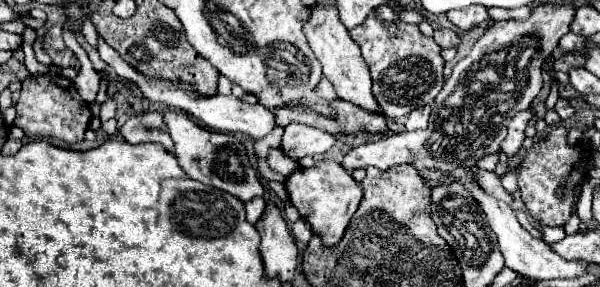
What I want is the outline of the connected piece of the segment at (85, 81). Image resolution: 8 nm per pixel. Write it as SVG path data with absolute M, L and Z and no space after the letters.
M64 22L64 26L62 26L62 38L64 38L66 46L74 52L74 56L80 60L80 72L78 72L78 76L76 76L76 80L74 80L76 88L78 88L80 96L82 96L86 102L94 102L96 92L98 92L98 86L100 86L100 76L94 72L92 62L90 62L86 50L76 42L76 38L74 38L74 34L68 30L68 24L66 24L66 22Z

